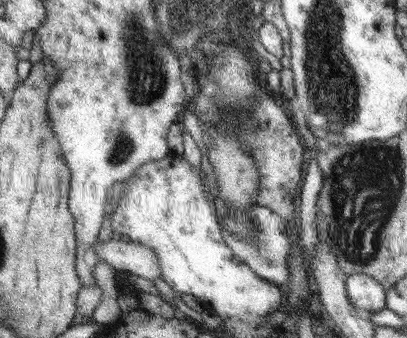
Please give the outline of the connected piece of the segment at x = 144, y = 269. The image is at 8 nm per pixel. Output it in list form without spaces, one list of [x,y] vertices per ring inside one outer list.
[[[121,238],[120,240],[100,241],[94,244],[98,261],[104,261],[117,272],[129,272],[154,281],[161,278],[161,270],[156,256],[144,246]]]

